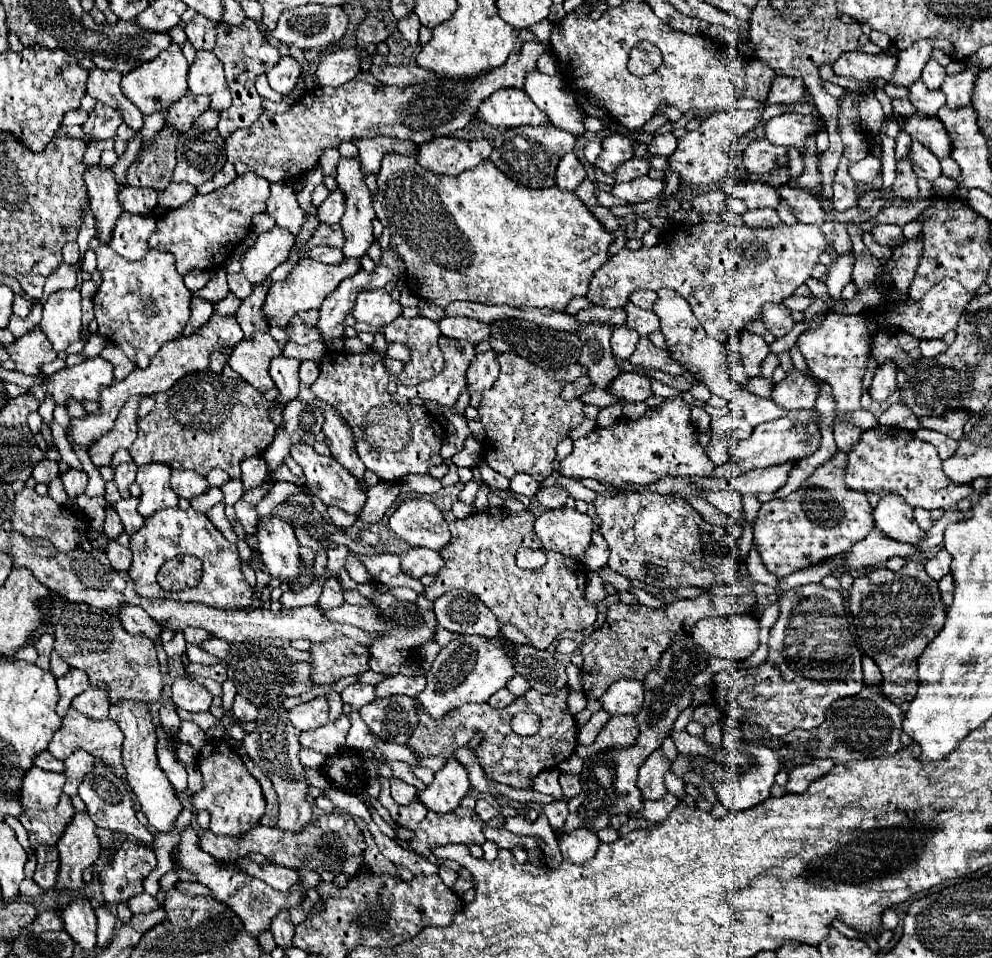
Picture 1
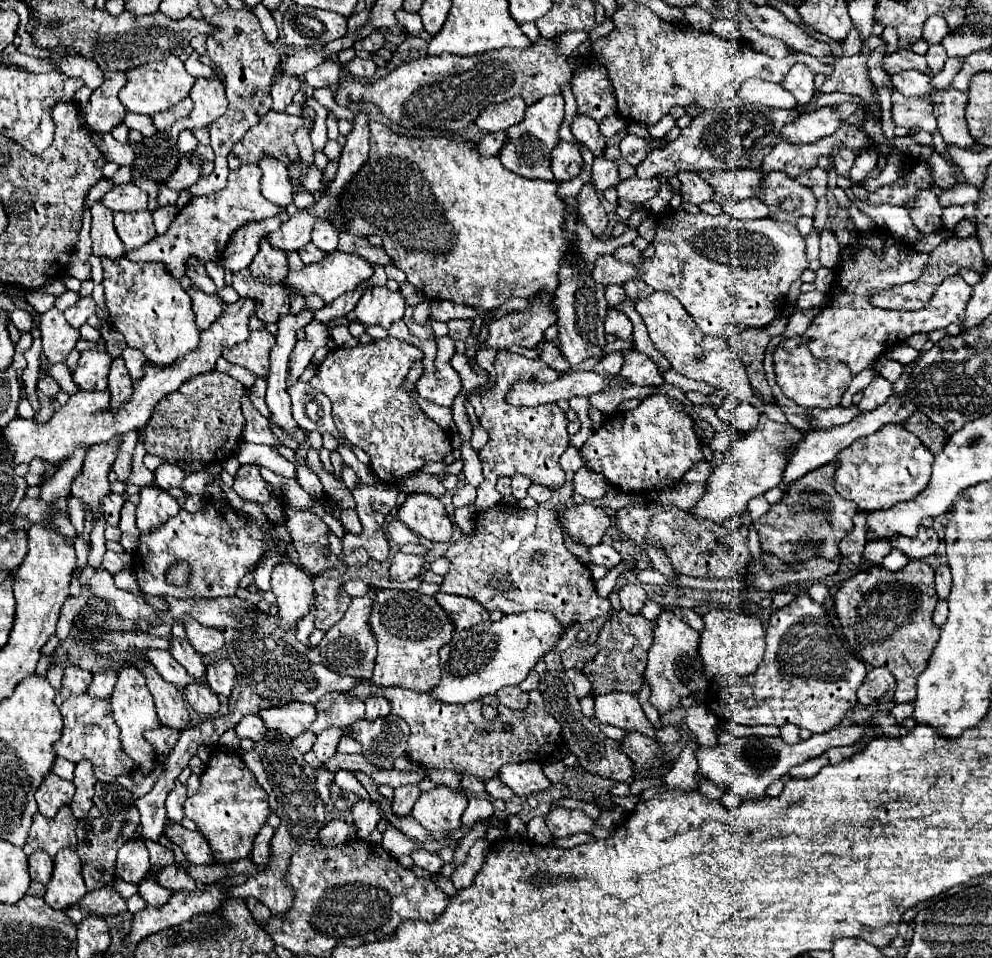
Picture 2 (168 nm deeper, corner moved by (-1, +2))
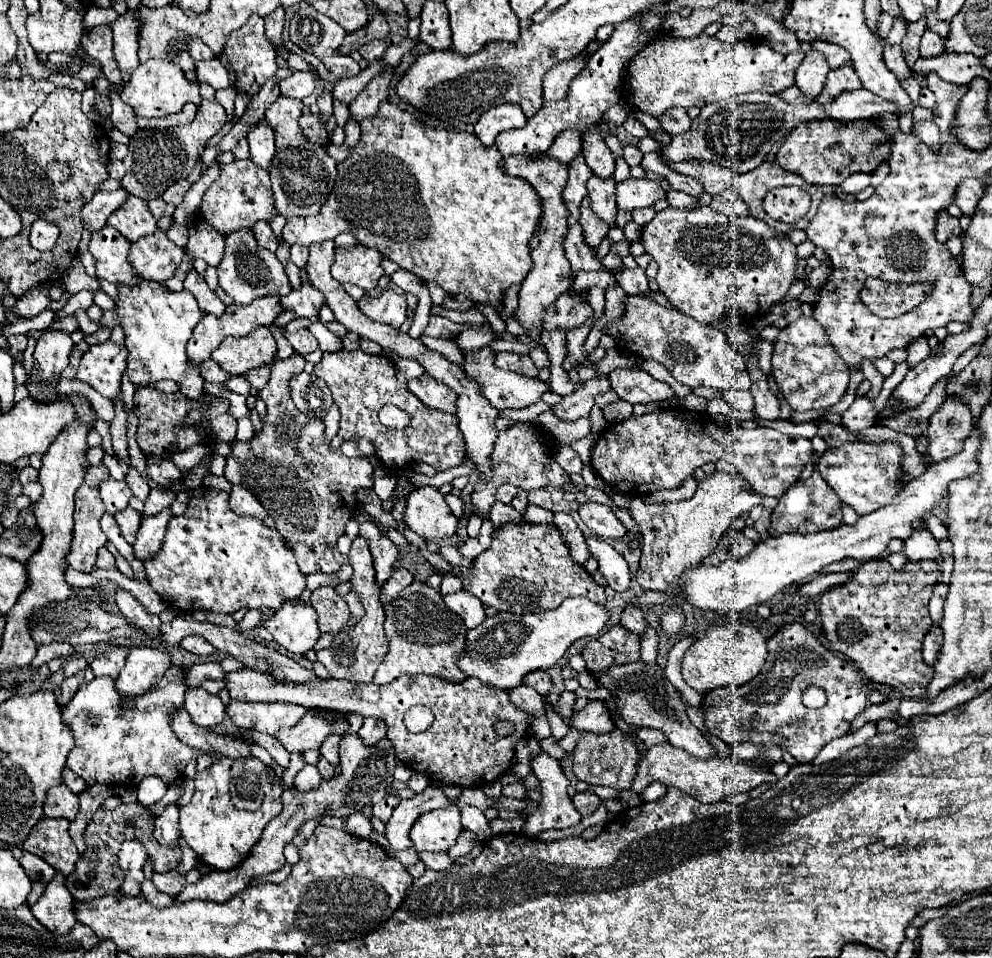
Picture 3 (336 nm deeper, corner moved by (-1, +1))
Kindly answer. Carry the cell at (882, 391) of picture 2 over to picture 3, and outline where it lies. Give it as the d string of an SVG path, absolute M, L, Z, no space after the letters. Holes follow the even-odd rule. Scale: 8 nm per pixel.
M867 396L855 398L855 402L847 408L847 412L841 414L843 426L847 430L851 430L851 432L859 432L859 430L863 430L867 426L873 426L875 418L877 418L877 412L875 412L873 400L867 398Z

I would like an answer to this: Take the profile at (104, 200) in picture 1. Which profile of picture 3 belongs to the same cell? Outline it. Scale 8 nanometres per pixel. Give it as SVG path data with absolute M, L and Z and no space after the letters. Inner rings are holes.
M105 224L101 230L91 234L89 250L95 258L95 268L97 268L97 278L105 278L109 282L123 282L123 284L133 284L137 280L137 274L129 270L127 254L129 254L129 242L113 230L113 226Z

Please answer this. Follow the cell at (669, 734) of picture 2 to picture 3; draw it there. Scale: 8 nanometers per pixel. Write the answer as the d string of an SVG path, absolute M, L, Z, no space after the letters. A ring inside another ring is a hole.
M641 728L641 730L637 730L637 736L645 742L645 746L655 746L655 744L667 742L665 734L661 734L661 730L653 730L653 728Z

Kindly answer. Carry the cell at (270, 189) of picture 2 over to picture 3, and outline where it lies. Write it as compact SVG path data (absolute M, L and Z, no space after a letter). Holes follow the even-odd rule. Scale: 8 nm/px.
M261 122L247 134L247 140L253 164L269 170L271 160L275 156L275 132L265 122Z

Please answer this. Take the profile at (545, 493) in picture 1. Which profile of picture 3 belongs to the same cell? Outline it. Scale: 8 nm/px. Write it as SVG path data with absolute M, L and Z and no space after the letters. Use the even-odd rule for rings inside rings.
M534 489L529 492L529 502L535 504L535 506L541 506L541 508L547 508L551 510L551 494L546 489Z

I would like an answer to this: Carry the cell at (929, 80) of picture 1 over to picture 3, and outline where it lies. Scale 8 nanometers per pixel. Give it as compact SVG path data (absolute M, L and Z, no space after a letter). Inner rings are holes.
M927 30L921 38L921 56L923 58L933 58L933 56L939 56L945 52L945 46L943 46L943 38L931 30Z

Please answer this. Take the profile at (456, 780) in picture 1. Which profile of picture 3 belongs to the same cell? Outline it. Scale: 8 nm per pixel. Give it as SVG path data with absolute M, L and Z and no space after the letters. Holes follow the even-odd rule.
M449 804L421 814L411 828L411 840L417 852L445 852L455 844L461 830L459 810L455 804Z

